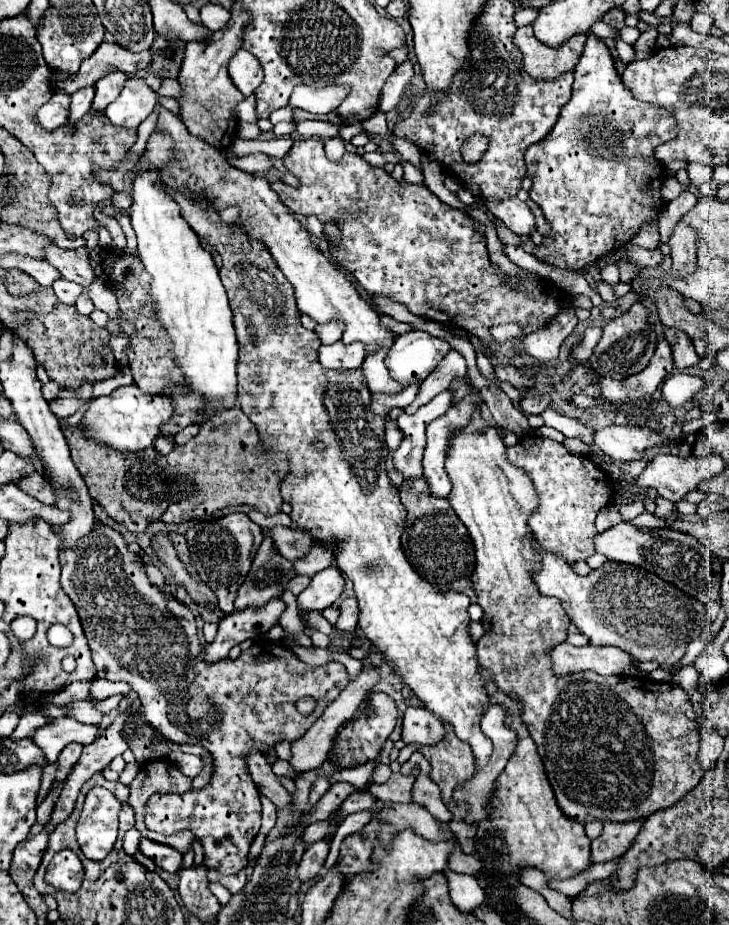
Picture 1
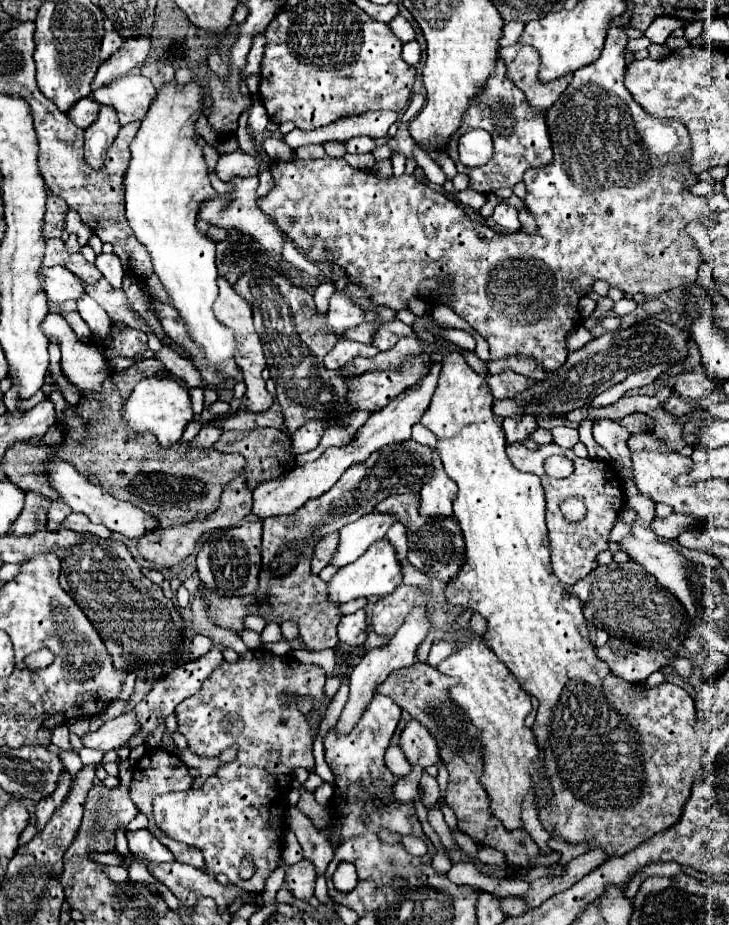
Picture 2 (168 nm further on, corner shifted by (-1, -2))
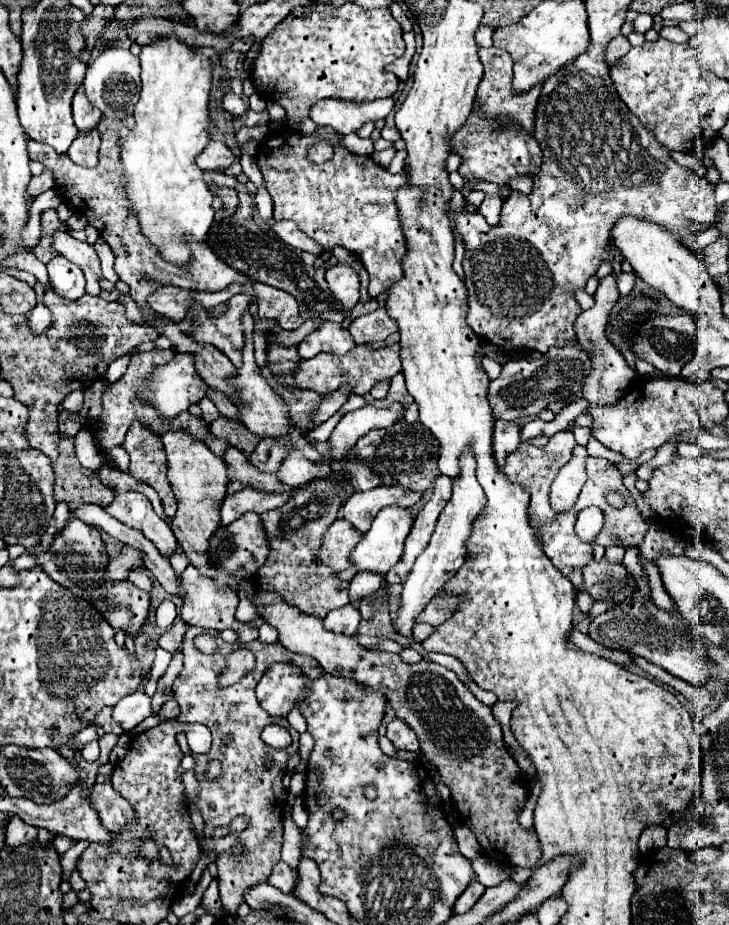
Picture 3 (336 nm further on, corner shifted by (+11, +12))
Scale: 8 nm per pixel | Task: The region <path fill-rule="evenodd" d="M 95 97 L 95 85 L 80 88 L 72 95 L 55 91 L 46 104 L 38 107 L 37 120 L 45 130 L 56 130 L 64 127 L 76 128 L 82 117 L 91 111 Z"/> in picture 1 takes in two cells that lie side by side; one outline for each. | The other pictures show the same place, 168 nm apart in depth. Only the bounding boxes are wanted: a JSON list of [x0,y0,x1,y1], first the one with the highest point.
[[64,85,95,128],[37,91,71,130]]

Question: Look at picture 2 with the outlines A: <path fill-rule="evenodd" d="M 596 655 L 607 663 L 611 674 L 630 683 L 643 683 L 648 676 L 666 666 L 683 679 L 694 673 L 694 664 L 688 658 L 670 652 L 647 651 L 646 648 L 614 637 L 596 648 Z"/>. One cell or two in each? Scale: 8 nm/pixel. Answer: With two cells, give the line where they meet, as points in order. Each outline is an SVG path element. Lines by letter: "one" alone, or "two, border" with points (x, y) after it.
A: one

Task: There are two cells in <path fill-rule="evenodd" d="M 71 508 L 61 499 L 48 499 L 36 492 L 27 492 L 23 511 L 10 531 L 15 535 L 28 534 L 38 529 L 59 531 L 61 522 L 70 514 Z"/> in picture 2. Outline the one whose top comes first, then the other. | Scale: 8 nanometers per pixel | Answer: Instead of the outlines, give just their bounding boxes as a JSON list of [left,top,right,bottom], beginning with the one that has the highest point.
[[10,492,48,535],[46,499,71,531]]

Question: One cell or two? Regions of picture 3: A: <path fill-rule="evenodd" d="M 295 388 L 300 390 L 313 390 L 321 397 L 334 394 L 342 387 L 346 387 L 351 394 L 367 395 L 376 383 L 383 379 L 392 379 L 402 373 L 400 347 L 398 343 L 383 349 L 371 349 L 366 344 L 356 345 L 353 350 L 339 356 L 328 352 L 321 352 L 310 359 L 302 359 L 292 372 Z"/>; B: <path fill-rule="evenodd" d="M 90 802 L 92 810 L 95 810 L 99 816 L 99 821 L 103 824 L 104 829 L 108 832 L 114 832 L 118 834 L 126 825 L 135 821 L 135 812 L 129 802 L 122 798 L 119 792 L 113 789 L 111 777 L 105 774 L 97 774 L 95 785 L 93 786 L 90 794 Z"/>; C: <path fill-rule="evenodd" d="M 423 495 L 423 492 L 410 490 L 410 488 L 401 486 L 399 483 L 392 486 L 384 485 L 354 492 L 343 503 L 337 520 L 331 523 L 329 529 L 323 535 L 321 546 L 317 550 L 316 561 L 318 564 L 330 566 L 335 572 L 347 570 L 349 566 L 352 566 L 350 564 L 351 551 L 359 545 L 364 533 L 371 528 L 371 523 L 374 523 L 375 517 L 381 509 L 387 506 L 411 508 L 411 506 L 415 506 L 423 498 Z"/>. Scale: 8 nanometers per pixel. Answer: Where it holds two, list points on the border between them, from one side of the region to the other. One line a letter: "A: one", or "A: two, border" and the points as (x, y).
A: one
B: one
C: two, border (339, 516), (346, 519), (363, 533)

